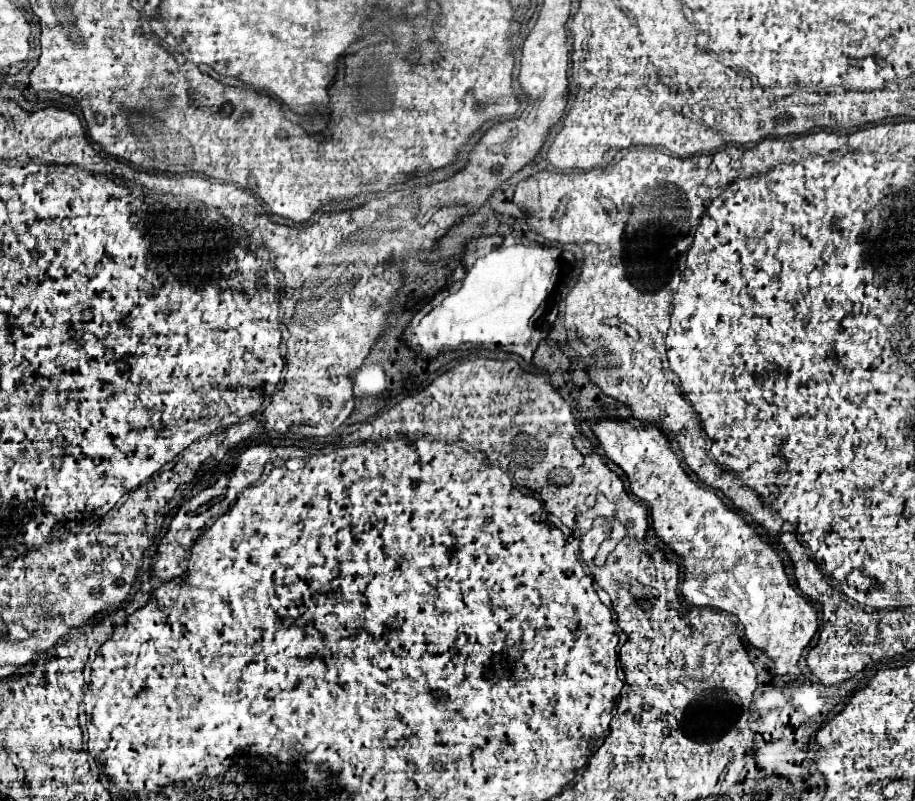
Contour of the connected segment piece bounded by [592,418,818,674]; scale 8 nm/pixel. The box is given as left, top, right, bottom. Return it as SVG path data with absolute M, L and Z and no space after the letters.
M600 418L600 422L592 424L592 430L604 454L626 472L630 490L648 504L654 520L654 532L682 558L684 600L692 606L708 606L738 616L744 624L748 642L754 648L764 650L774 660L778 674L790 672L798 664L802 650L810 644L814 632L818 630L818 616L816 608L790 586L784 574L782 558L776 554L776 550L770 544L762 542L756 530L748 526L738 514L730 512L714 492L708 492L690 480L680 458L670 450L668 438L660 432L658 426L632 426L614 418Z

